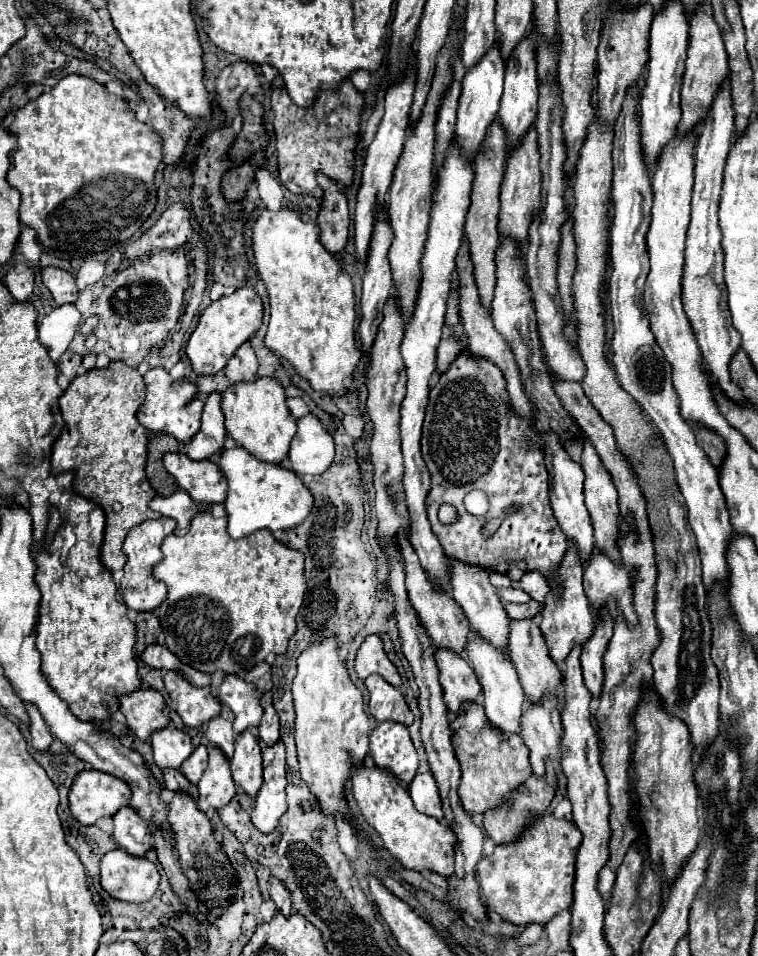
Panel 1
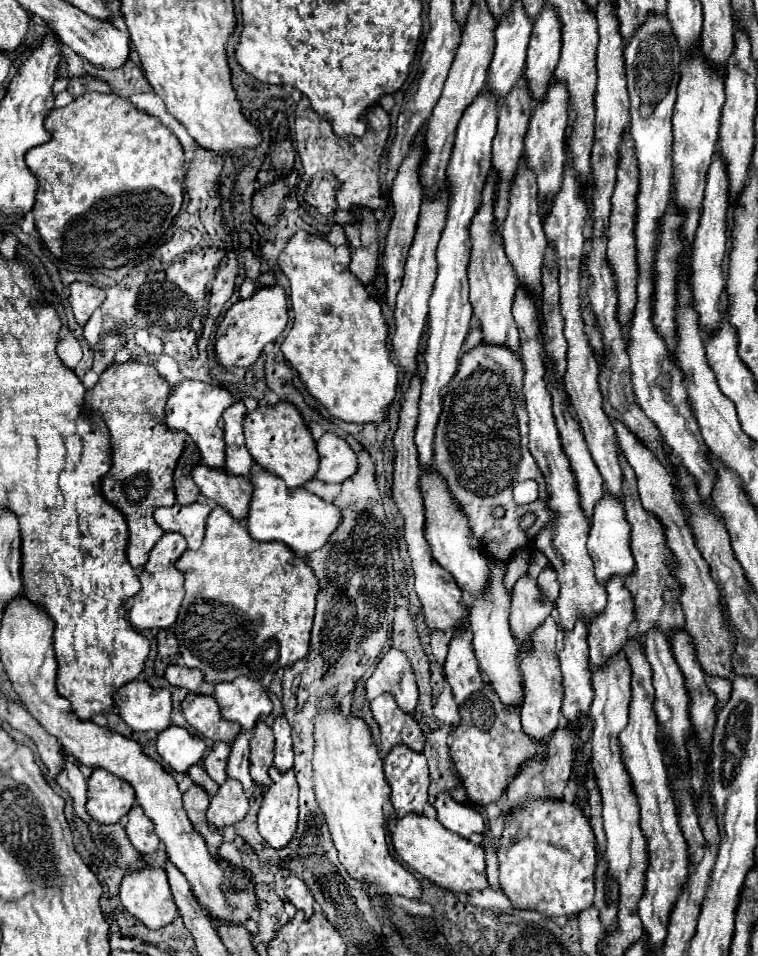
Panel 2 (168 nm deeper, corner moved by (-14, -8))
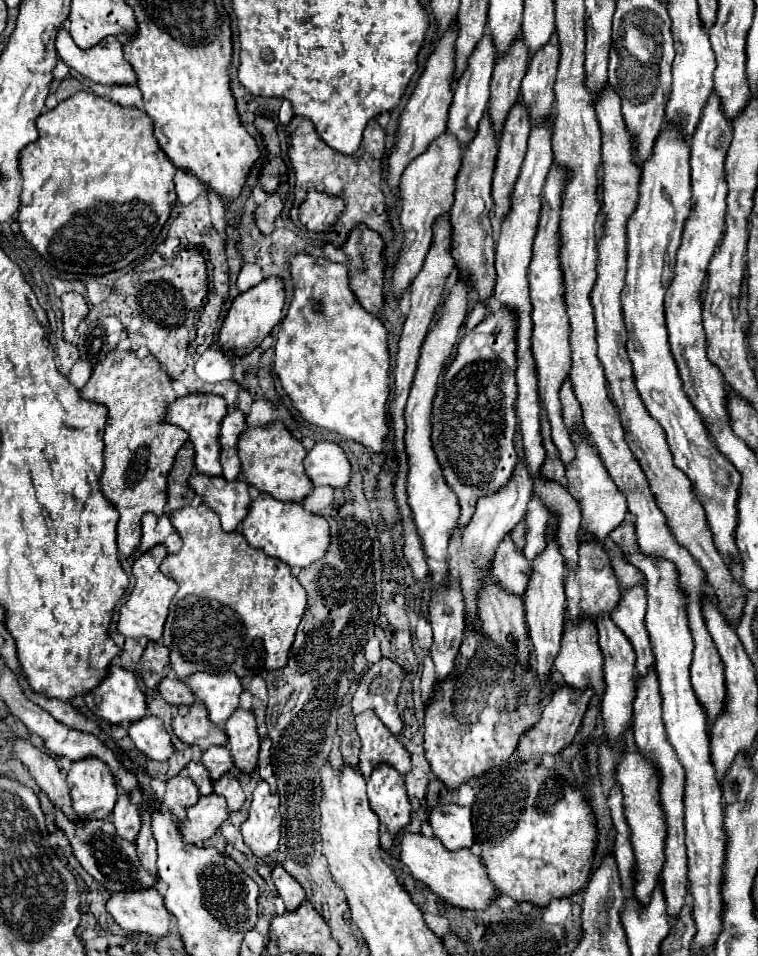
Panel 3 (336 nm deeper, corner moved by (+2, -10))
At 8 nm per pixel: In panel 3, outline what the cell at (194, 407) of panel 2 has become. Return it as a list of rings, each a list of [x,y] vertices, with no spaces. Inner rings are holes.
[[[188,394],[182,398],[176,398],[170,406],[168,406],[168,414],[166,414],[166,422],[168,424],[176,424],[180,428],[184,428],[188,432],[188,440],[194,446],[194,462],[196,462],[196,470],[200,474],[208,474],[208,476],[220,476],[222,468],[220,468],[220,444],[218,444],[218,434],[220,434],[220,422],[226,416],[226,402],[224,398],[216,396],[216,394]]]

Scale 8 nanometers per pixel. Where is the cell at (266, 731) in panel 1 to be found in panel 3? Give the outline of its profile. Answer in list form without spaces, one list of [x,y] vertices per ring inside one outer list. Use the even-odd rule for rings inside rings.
[[[266,738],[260,744],[260,758],[258,758],[258,774],[262,780],[266,780],[270,784],[270,792],[276,792],[276,778],[272,772],[272,764],[270,764],[270,748],[272,748],[272,740]]]

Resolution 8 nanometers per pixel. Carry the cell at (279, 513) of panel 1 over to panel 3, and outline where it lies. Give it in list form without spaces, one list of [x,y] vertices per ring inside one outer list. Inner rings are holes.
[[[258,494],[258,498],[252,500],[246,518],[240,524],[240,532],[248,540],[250,546],[262,548],[268,556],[278,558],[286,562],[288,566],[310,566],[318,558],[326,554],[326,548],[330,544],[330,532],[328,522],[324,516],[308,514],[302,504],[298,502],[280,502],[274,500],[268,494]]]

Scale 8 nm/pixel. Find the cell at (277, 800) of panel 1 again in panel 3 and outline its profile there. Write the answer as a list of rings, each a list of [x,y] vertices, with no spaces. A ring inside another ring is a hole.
[[[264,780],[254,790],[254,800],[248,810],[248,820],[242,824],[244,842],[256,856],[266,856],[278,850],[280,840],[280,798],[268,790]]]

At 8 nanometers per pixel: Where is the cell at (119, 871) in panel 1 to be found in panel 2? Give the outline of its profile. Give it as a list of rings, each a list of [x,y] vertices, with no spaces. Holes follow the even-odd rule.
[[[144,868],[126,874],[120,886],[120,902],[150,930],[158,930],[178,916],[162,868]]]

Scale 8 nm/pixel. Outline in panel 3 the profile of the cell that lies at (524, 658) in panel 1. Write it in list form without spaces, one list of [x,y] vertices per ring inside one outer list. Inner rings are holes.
[[[510,536],[504,538],[492,562],[494,582],[498,586],[504,586],[504,590],[508,590],[510,594],[516,594],[518,598],[522,598],[526,594],[530,574],[532,574],[532,568],[524,558],[524,554],[516,552]]]

